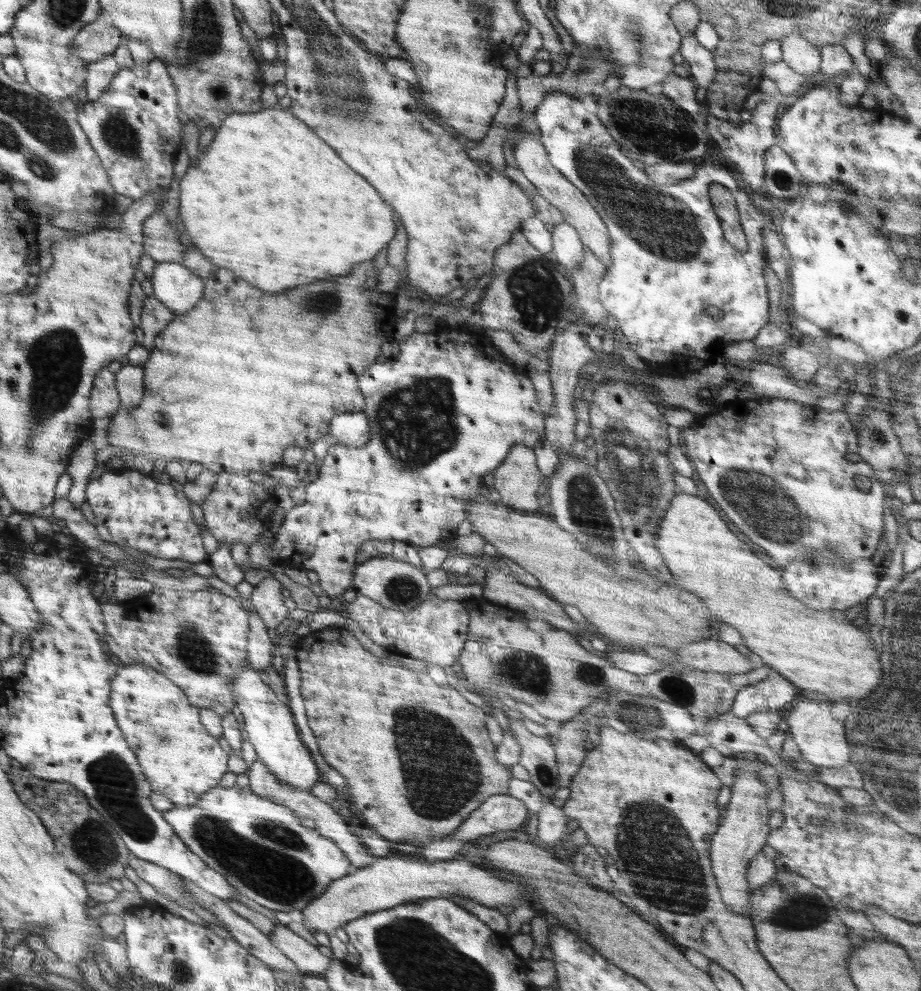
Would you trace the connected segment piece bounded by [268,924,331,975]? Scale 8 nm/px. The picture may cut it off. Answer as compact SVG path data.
M276 925L268 934L270 942L281 950L304 974L324 974L331 965L331 958L324 956L312 942L304 940L292 929Z

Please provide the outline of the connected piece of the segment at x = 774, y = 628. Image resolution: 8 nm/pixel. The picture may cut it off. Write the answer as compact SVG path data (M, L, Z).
M676 493L671 498L669 509L664 511L664 518L660 521L656 534L656 548L662 552L664 564L672 572L676 584L700 596L712 618L716 616L720 622L736 628L744 640L743 645L758 655L767 667L786 677L799 692L822 692L833 703L846 698L860 700L880 684L882 670L878 652L870 646L870 638L864 636L856 626L836 620L828 612L808 610L804 604L788 596L782 588L784 584L780 572L764 564L754 552L750 554L750 548L730 532L726 522L720 518L720 513L702 497Z

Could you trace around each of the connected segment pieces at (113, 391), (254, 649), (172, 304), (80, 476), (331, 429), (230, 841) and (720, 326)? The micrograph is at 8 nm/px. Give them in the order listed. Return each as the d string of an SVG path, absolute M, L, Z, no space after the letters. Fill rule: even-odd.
M103 368L94 380L94 390L91 392L90 407L92 416L96 418L109 417L120 408L115 374L107 368Z
M252 605L249 612L249 633L247 636L247 662L254 672L262 672L272 666L274 645L264 621Z
M182 262L157 263L149 278L153 296L176 315L191 311L204 292L205 279L194 275Z
M91 442L82 444L76 456L72 456L68 474L72 478L72 486L66 498L80 508L84 502L85 490L89 483L88 477L92 474L98 461L95 459L96 449Z
M363 411L340 413L331 420L326 434L336 438L340 444L359 447L366 444L370 438L369 422Z
M218 784L200 796L196 804L172 806L169 811L163 812L163 817L204 864L219 872L242 896L270 910L302 910L311 900L319 897L332 881L353 870L346 853L332 839L302 825L301 819L286 806L275 804L268 797L255 795L249 786L242 788L236 784L228 788Z
M550 92L545 94L544 100L542 100L542 103L534 112L536 112L536 124L539 128L539 140L546 149L550 164L552 164L554 168L557 168L557 170L588 199L588 202L596 209L596 212L606 225L608 236L610 236L609 239L611 240L611 267L607 267L607 271L600 281L598 287L599 299L604 305L604 308L609 312L610 318L614 318L618 322L619 328L625 336L627 347L640 356L644 362L645 368L655 371L660 375L677 376L695 373L701 368L711 365L713 362L720 361L722 352L726 346L735 342L740 342L741 340L754 339L758 332L760 332L760 329L769 324L769 298L763 273L765 261L767 260L763 243L763 232L765 225L773 225L773 223L770 216L757 208L753 200L748 196L749 194L740 188L737 178L734 178L735 176L732 174L733 170L723 167L716 162L716 160L706 156L704 164L698 164L695 168L692 178L680 180L678 184L657 185L646 175L646 172L638 170L640 165L637 163L634 164L634 161L625 155L625 152L620 149L620 145L611 136L608 136L607 128L603 125L602 121L598 120L596 115L592 114L592 112L588 112L588 110L584 108L580 98L570 96L566 93ZM714 183L726 187L726 189L732 193L732 196L734 196L737 208L739 209L740 222L748 244L748 248L746 248L744 252L736 249L736 247L730 245L730 243L724 239L720 220L716 213L714 213L712 203L710 203L710 197L708 197L710 185ZM707 306L716 306L716 308L720 308L725 315L721 318L710 317L705 311Z

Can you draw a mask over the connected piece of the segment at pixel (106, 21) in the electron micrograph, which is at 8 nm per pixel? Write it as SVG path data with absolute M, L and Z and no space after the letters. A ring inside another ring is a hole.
M105 14L82 28L75 40L76 57L84 63L104 60L123 44L123 32Z

